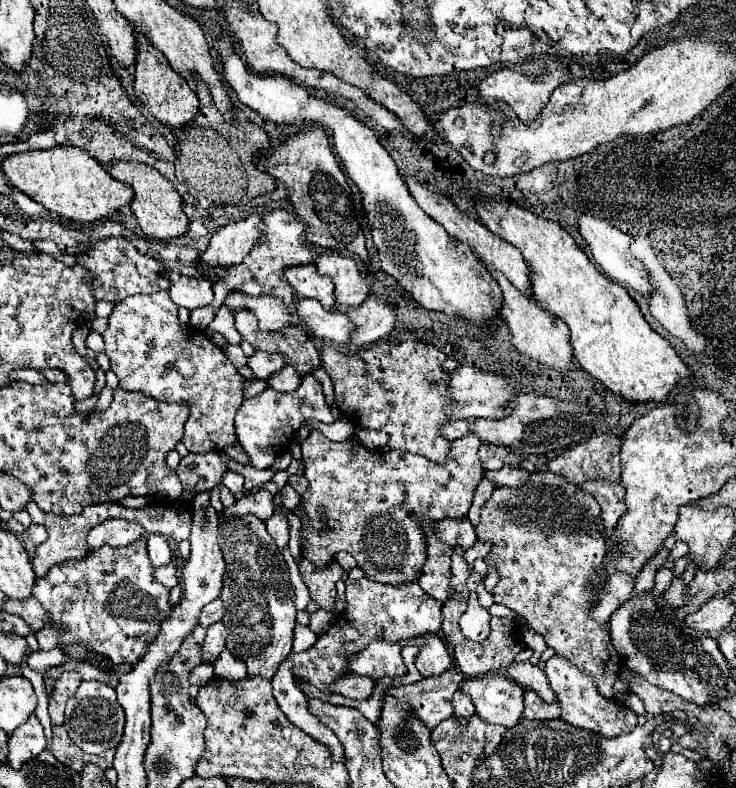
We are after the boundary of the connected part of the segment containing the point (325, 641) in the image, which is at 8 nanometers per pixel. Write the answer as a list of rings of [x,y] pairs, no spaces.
[[[366,577],[358,581],[346,579],[346,601],[348,607],[342,615],[344,621],[332,625],[310,649],[302,653],[292,651],[288,655],[288,661],[292,661],[292,671],[328,695],[332,695],[328,691],[330,685],[342,675],[346,675],[348,659],[372,641],[386,639],[392,643],[402,643],[410,637],[418,637],[428,631],[438,633],[442,627],[440,601],[432,601],[432,597],[428,597],[418,583],[404,583],[400,587],[392,587],[384,583],[374,583]]]

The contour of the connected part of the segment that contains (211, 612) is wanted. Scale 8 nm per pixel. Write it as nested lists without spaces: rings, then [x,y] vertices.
[[[216,599],[216,601],[208,603],[208,605],[202,609],[200,625],[202,625],[204,629],[208,629],[212,623],[220,621],[220,619],[222,619],[222,615],[224,615],[224,605],[222,605],[222,601],[220,601],[220,599]]]

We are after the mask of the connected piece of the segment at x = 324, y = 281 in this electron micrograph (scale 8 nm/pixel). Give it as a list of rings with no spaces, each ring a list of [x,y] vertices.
[[[314,263],[308,265],[296,265],[286,269],[286,279],[294,287],[298,297],[310,297],[322,303],[324,309],[334,309],[336,297],[334,297],[334,285],[330,277],[322,277],[316,271]]]

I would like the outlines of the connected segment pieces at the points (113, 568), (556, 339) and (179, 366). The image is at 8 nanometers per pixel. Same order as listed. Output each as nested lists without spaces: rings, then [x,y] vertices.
[[[146,537],[126,547],[104,545],[82,561],[66,561],[52,567],[46,577],[36,579],[32,595],[48,609],[56,625],[64,625],[64,631],[58,627],[38,631],[40,649],[48,651],[64,643],[86,643],[116,665],[136,665],[160,631],[162,621],[172,613],[168,605],[170,591],[154,579]]]
[[[490,269],[490,273],[494,275],[494,279],[498,281],[500,289],[502,289],[502,295],[504,295],[504,303],[502,303],[502,309],[500,309],[500,317],[506,321],[506,325],[510,327],[510,333],[512,333],[512,343],[514,347],[546,365],[546,367],[552,367],[556,371],[562,371],[562,373],[568,373],[572,369],[576,369],[576,363],[574,363],[574,355],[572,355],[572,345],[570,345],[570,333],[568,333],[568,325],[556,317],[552,317],[550,313],[546,313],[534,299],[526,299],[520,291],[516,291],[510,281],[498,273],[496,269]]]
[[[166,291],[126,297],[114,305],[110,317],[95,317],[91,328],[104,337],[110,369],[120,379],[122,389],[140,391],[158,401],[190,403],[190,417],[182,437],[188,451],[208,453],[222,451],[230,445],[224,451],[238,463],[246,465],[248,457],[242,453],[242,447],[236,443],[234,435],[234,415],[244,401],[244,377],[222,351],[226,347],[226,339],[220,333],[210,333],[208,337],[196,327],[180,327],[178,305]]]

